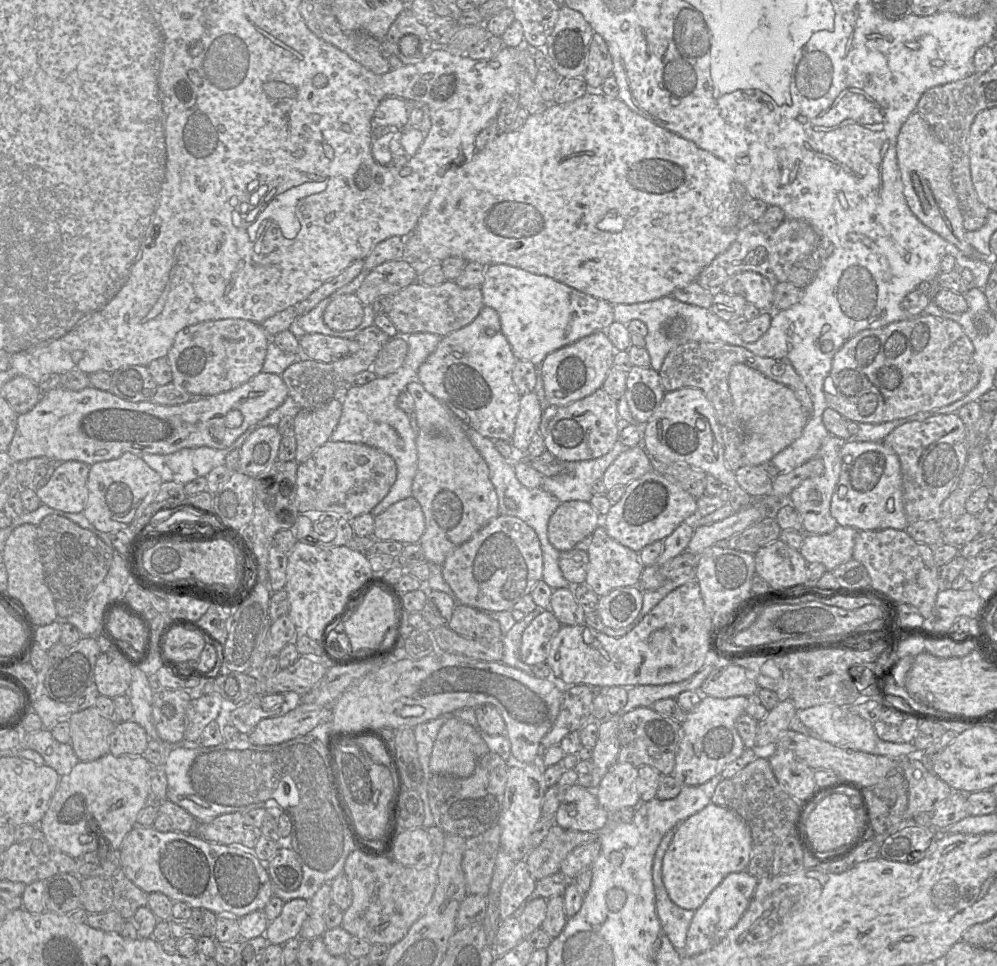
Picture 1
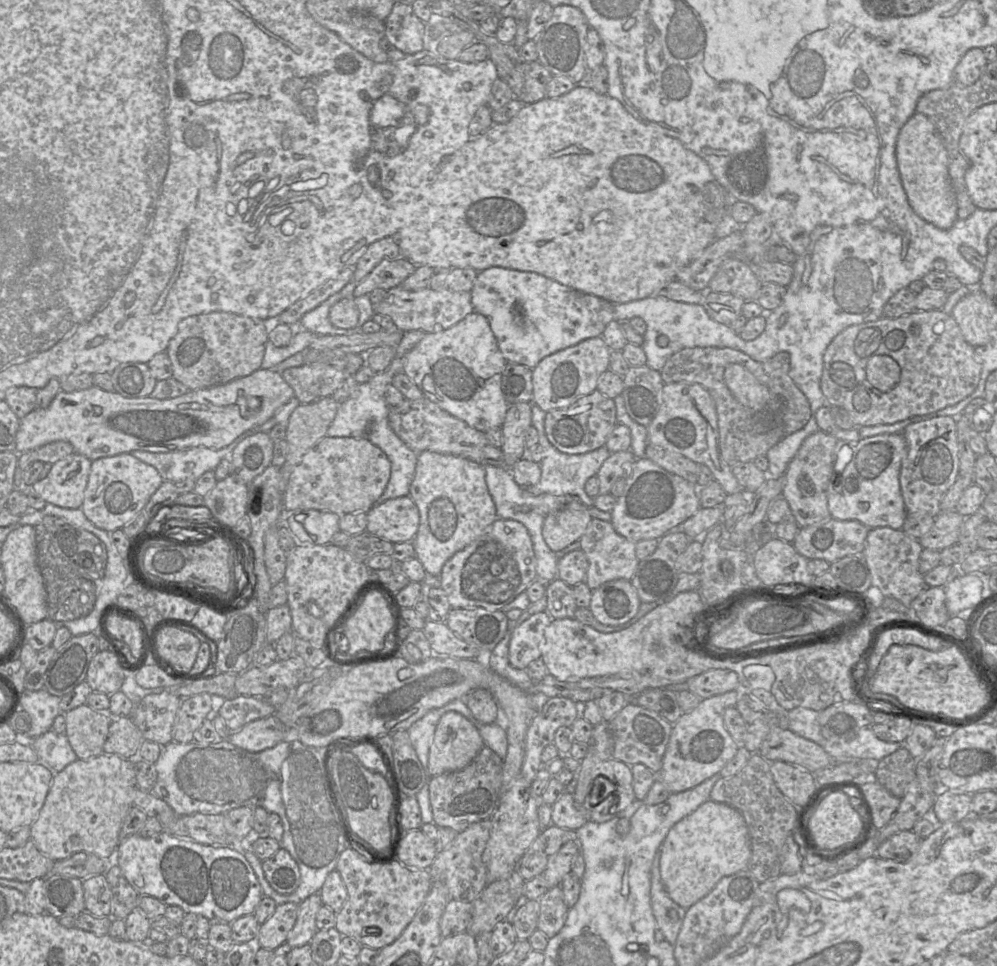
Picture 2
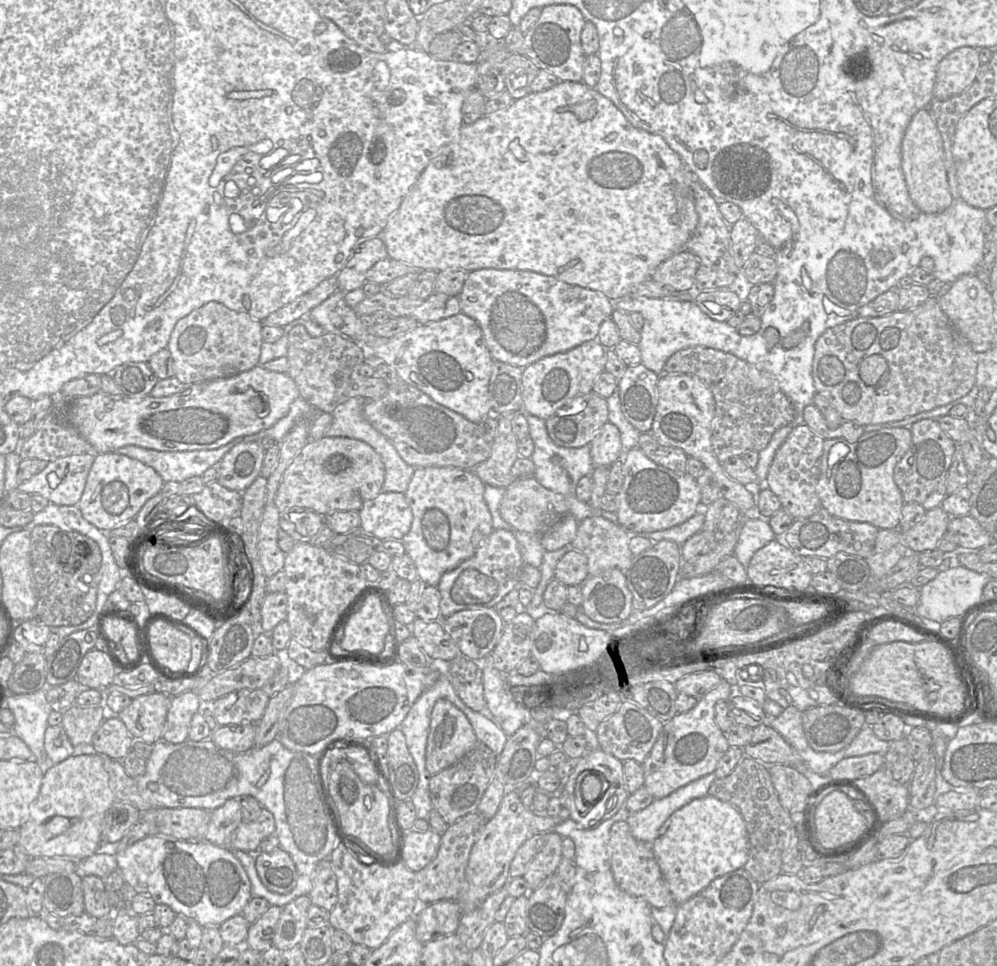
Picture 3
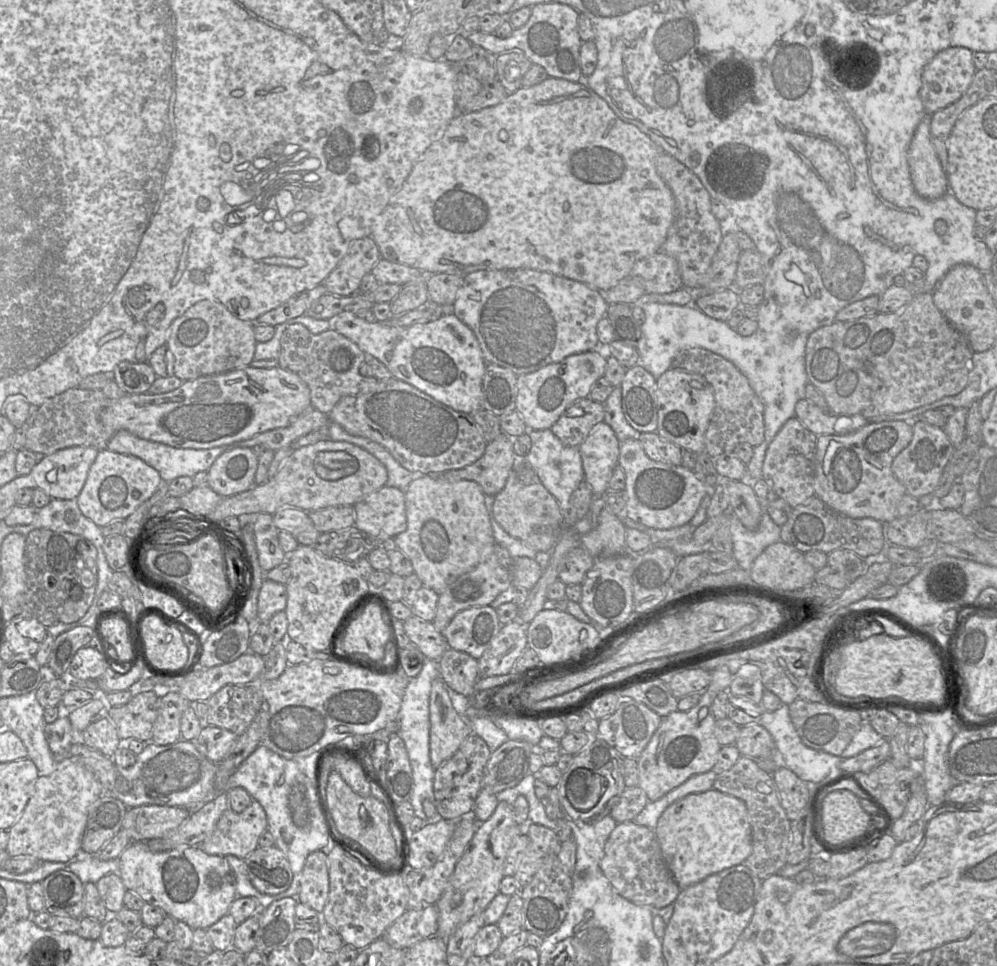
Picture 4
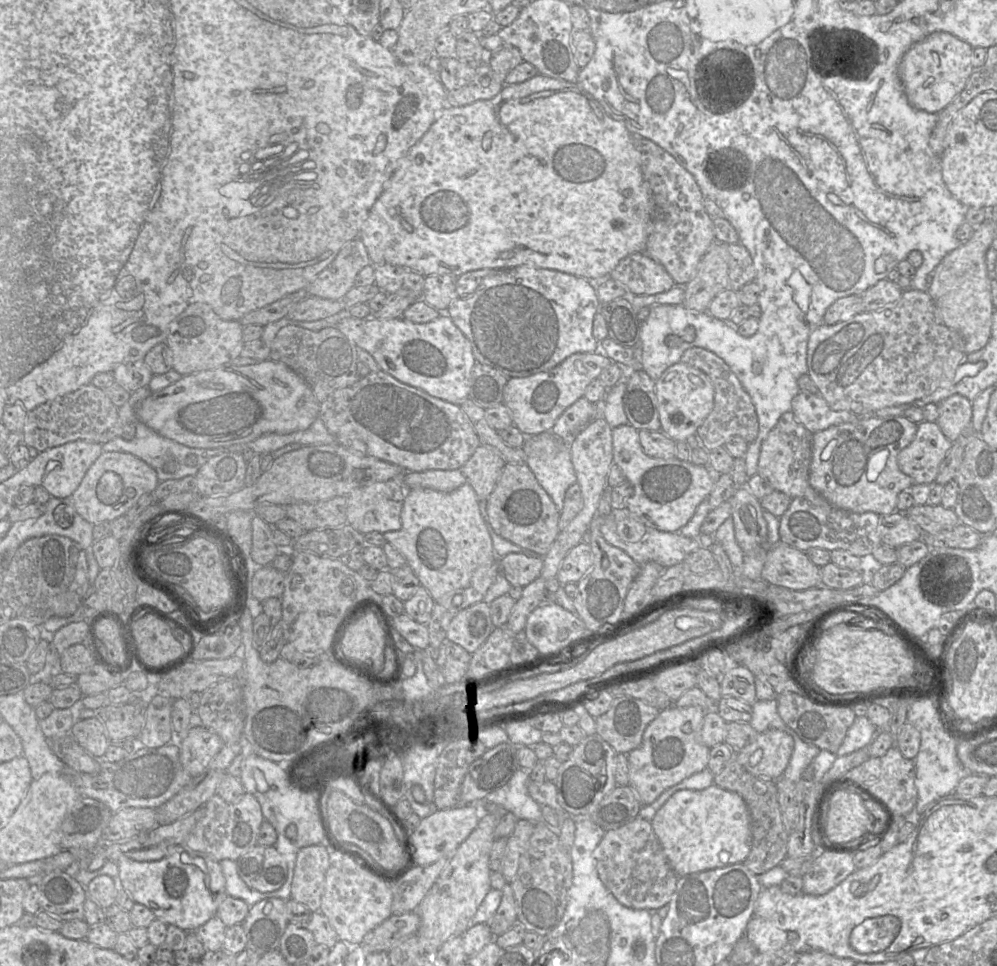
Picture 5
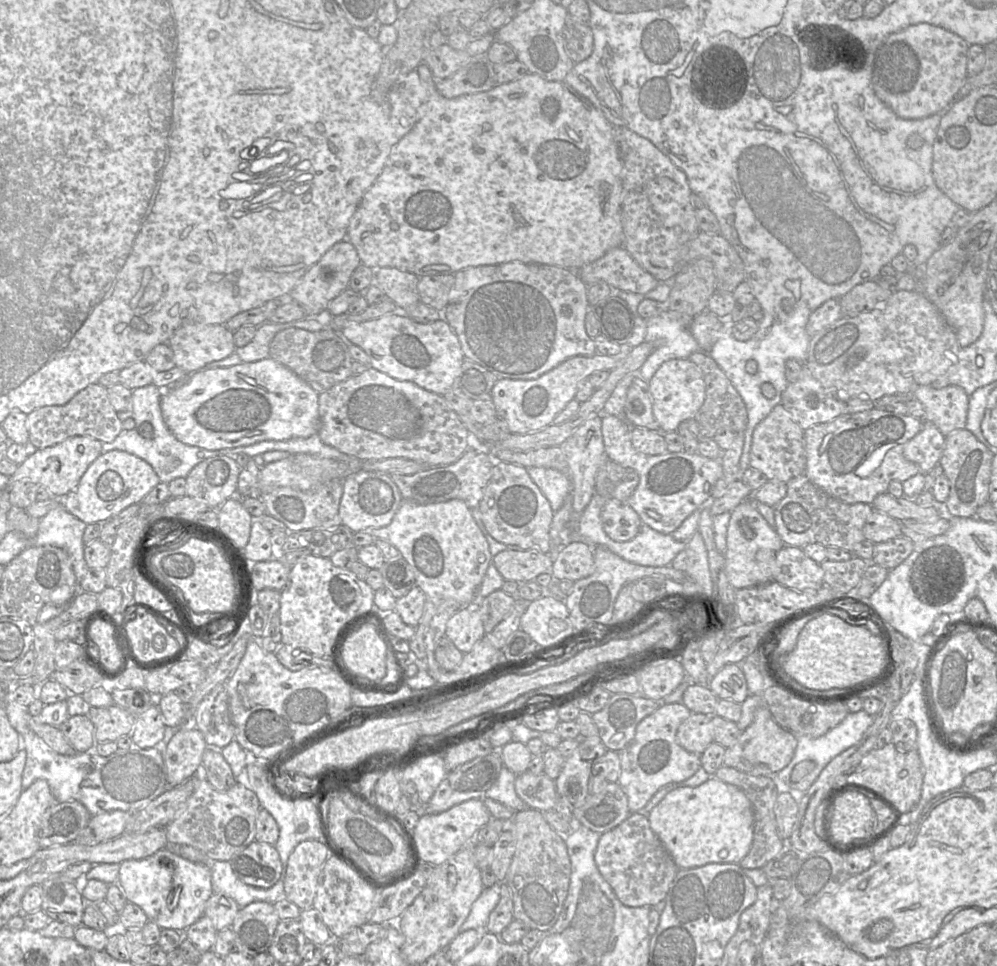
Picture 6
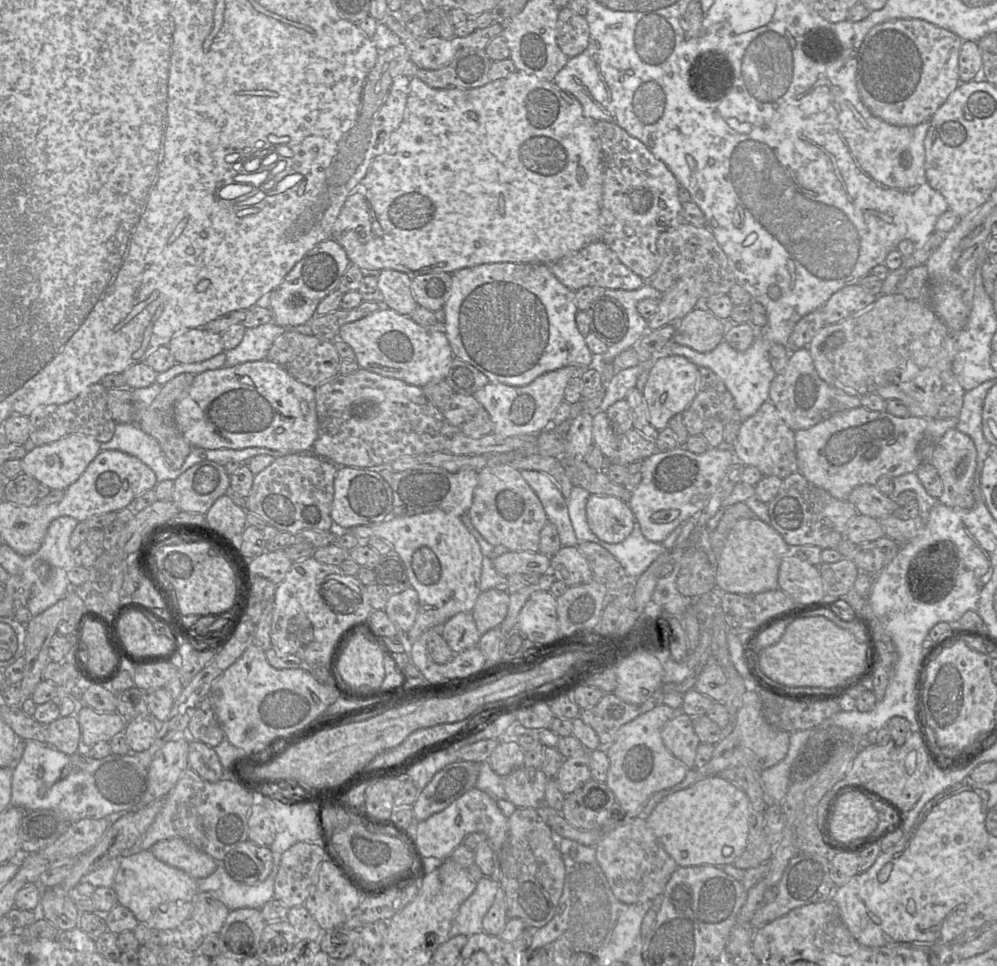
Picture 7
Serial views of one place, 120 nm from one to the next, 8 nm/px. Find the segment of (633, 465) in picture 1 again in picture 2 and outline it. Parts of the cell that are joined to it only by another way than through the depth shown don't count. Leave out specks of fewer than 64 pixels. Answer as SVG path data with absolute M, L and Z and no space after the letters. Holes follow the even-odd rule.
M630 449L611 453L596 475L599 480L599 494L609 494L611 487L618 479L627 478L636 460L636 456Z

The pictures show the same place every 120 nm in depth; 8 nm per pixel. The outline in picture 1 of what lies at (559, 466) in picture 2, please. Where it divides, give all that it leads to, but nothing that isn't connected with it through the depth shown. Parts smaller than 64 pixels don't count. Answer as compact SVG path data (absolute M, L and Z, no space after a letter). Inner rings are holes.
M619 441L605 455L583 461L564 462L563 471L555 476L544 477L541 488L558 500L590 502L593 483L602 479L607 468L627 447Z

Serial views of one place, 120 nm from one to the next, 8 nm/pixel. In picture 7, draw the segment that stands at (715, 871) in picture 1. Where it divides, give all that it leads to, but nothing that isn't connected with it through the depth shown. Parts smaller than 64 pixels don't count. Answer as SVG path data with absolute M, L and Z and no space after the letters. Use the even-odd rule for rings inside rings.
M715 775L665 797L646 817L646 822L678 867L723 866L733 864L744 852L749 816L750 800L746 793Z

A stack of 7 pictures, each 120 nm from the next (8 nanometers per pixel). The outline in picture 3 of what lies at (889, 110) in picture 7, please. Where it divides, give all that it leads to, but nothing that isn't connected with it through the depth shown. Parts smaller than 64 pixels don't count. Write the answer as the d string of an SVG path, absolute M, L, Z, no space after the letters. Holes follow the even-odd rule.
M959 47L939 62L933 90L934 99L946 100L959 95L973 83L981 66L978 49Z

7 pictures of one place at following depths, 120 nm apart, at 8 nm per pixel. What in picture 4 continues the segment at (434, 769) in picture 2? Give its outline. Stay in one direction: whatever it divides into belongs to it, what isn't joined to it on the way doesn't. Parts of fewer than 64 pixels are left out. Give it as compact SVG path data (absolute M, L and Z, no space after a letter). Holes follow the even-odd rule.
M442 678L432 682L429 715L430 760L437 769L455 754L472 731L468 721L454 709Z

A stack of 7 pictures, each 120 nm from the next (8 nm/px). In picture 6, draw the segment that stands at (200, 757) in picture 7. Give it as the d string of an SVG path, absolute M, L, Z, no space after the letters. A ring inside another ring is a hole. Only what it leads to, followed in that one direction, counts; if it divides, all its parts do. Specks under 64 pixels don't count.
M207 747L203 753L200 772L215 790L226 792L237 782L221 750Z

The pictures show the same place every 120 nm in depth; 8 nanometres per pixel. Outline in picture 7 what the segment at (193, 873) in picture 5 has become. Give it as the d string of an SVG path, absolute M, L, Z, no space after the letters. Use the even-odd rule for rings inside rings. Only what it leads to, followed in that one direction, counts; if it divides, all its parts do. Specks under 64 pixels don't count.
M150 850L126 854L118 861L113 889L118 904L128 908L138 922L152 930L174 931L191 918L194 899L199 892L196 879L157 859Z

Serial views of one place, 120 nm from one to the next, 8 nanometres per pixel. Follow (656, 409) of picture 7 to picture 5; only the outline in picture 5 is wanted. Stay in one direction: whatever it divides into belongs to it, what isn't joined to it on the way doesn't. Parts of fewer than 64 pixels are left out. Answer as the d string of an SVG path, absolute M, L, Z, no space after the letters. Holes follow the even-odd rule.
M681 361L667 368L655 381L661 430L675 441L695 435L714 407L715 390L710 378L697 367Z

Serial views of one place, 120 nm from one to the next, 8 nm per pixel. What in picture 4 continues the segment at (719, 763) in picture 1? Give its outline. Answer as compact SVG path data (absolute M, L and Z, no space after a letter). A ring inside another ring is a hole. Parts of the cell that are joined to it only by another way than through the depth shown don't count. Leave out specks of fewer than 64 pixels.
M727 668L712 671L710 684L701 692L701 699L695 707L688 712L678 710L662 717L659 728L637 759L638 786L646 793L650 802L662 798L690 777L712 770L721 749L714 734L716 719L712 703L720 692L728 691L732 680L733 675Z

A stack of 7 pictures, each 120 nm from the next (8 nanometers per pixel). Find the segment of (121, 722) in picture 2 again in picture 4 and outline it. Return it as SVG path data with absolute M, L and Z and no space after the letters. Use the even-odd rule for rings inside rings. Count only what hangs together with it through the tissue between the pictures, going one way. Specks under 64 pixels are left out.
M109 718L92 721L82 732L82 739L83 744L109 757L122 746L122 739Z

